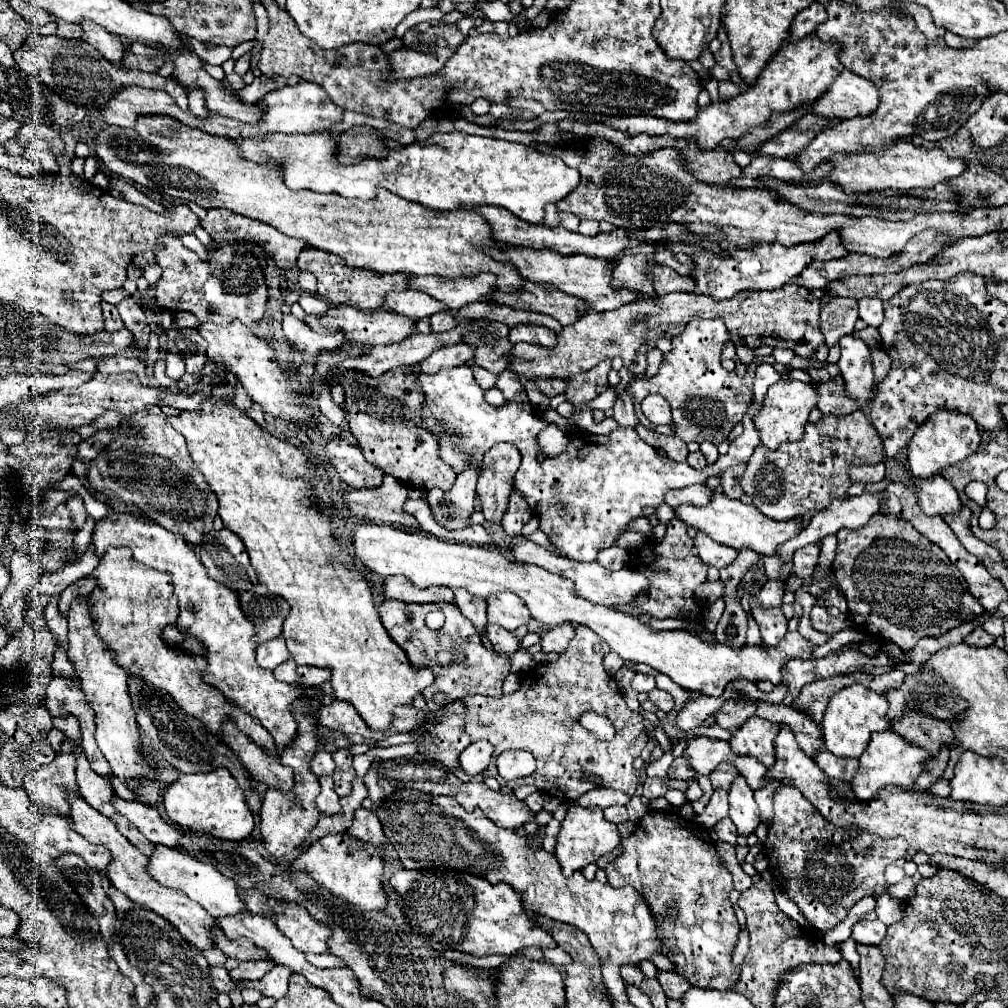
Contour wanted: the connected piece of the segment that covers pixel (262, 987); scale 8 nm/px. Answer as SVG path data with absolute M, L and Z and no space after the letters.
M275 965L273 970L260 980L245 980L241 984L237 984L236 987L239 991L244 988L255 989L260 991L264 996L273 997L278 1000L287 993L288 979L292 973L287 967Z

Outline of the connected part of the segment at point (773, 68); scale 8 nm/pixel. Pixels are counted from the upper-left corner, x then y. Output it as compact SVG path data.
M805 36L799 42L785 44L763 68L757 84L751 86L747 92L741 92L733 100L701 108L699 116L695 116L695 120L687 120L687 124L675 124L671 120L659 120L655 116L607 116L603 122L621 132L627 132L629 136L637 136L641 132L651 136L669 134L675 138L695 136L699 148L711 150L719 146L723 138L737 140L753 126L765 124L773 112L789 112L803 104L811 104L831 86L831 80L835 80L841 70L843 64L839 60L839 44L823 44L823 40L819 40L817 36Z

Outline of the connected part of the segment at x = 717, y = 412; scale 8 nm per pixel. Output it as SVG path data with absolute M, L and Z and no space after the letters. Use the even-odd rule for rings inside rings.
M691 320L683 334L679 334L675 340L671 340L671 350L665 352L665 358L661 360L659 374L651 380L633 382L627 392L633 396L635 402L635 414L639 422L651 430L657 430L665 436L679 436L683 442L713 442L715 446L727 440L731 428L741 422L741 418L747 412L747 404L751 404L751 384L755 378L755 368L763 362L775 364L771 356L763 356L747 364L745 376L737 376L735 372L729 372L721 364L721 350L729 342L729 332L723 324L723 320ZM649 394L661 394L669 404L673 412L673 426L653 426L641 412L641 400Z

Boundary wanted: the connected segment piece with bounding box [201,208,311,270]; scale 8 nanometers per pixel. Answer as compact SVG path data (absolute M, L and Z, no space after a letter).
M211 208L207 210L207 216L201 220L201 228L217 242L251 242L251 244L257 244L265 250L265 254L277 264L277 268L283 268L283 270L289 270L297 264L297 258L299 254L305 250L305 248L311 248L305 240L299 240L299 238L289 238L285 234L281 234L279 230L271 228L269 224L263 224L263 222L257 222L257 220L247 220L245 216L241 214L235 214L227 208Z

